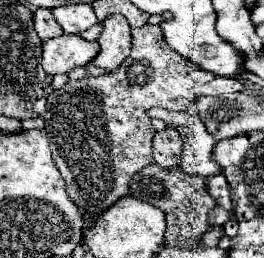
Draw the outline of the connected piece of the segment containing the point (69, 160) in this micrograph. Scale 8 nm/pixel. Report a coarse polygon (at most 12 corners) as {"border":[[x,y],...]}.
{"border":[[160,26],[110,74],[48,94],[52,158],[84,228],[152,164],[150,108],[206,72]]}

